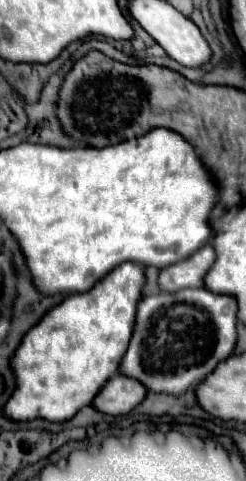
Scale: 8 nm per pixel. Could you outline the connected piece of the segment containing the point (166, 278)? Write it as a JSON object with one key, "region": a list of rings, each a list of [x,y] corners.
{"region":[[[209,244],[191,254],[187,260],[171,264],[159,272],[159,288],[163,292],[175,292],[183,288],[201,288],[203,276],[211,268],[215,252]]]}

